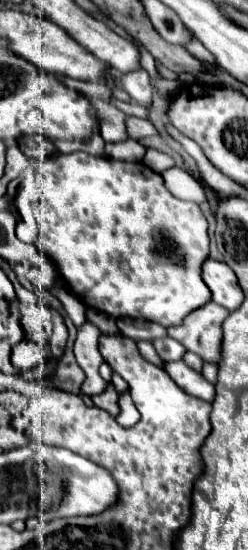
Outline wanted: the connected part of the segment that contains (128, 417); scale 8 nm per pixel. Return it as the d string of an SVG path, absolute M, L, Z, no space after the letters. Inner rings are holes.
M128 391L120 397L120 407L122 407L122 411L120 411L120 417L118 417L116 421L118 421L122 427L132 427L132 425L136 425L136 423L140 421L140 413L138 413L138 409L134 407Z

